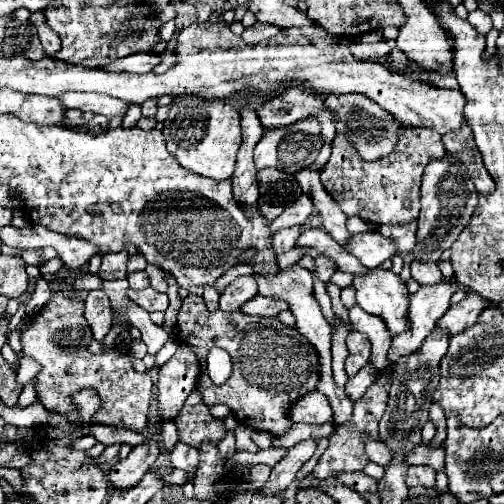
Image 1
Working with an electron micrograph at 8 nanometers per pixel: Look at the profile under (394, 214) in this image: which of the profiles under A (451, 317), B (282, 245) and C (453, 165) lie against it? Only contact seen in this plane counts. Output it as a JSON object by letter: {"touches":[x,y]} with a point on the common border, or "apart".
{"A":"apart","B":"apart","C":{"touches":[421,182]}}

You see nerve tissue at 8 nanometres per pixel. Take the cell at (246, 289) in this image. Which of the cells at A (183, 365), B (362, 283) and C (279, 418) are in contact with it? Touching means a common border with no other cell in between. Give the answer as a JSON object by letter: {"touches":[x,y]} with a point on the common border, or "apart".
{"A":"apart","B":"apart","C":{"touches":[229,311]}}

